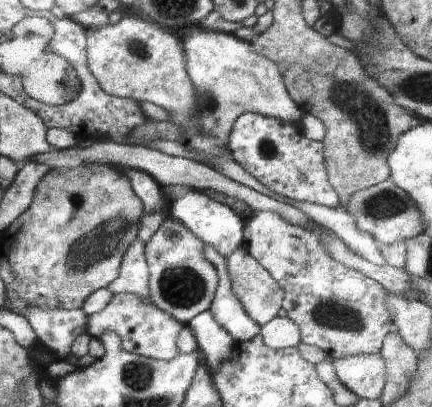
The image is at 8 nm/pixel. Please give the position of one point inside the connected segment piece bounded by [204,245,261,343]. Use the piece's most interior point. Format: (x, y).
(227, 310)

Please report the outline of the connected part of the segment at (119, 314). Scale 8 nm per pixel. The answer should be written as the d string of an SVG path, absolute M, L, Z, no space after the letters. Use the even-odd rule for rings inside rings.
M118 293L112 298L112 302L106 305L100 312L90 315L88 320L88 334L100 338L100 334L114 330L120 337L124 352L136 353L154 360L172 360L179 350L176 346L178 333L183 324L178 322L168 312L160 310L150 298L144 300L136 294Z

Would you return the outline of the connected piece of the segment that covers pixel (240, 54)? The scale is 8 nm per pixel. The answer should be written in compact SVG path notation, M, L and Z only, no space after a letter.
M194 26L186 34L178 33L183 52L186 52L188 76L196 90L196 124L200 134L218 140L229 141L232 125L244 112L256 112L282 122L298 123L301 108L292 100L278 67L272 60L258 56L252 43L224 32L212 32Z

